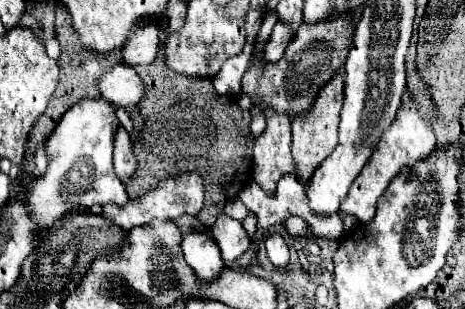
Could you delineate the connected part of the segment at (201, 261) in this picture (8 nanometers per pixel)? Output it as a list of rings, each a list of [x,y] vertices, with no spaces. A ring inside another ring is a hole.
[[[185,233],[181,249],[185,261],[195,269],[199,279],[211,281],[219,275],[223,267],[223,259],[217,243],[211,237],[201,233]]]

